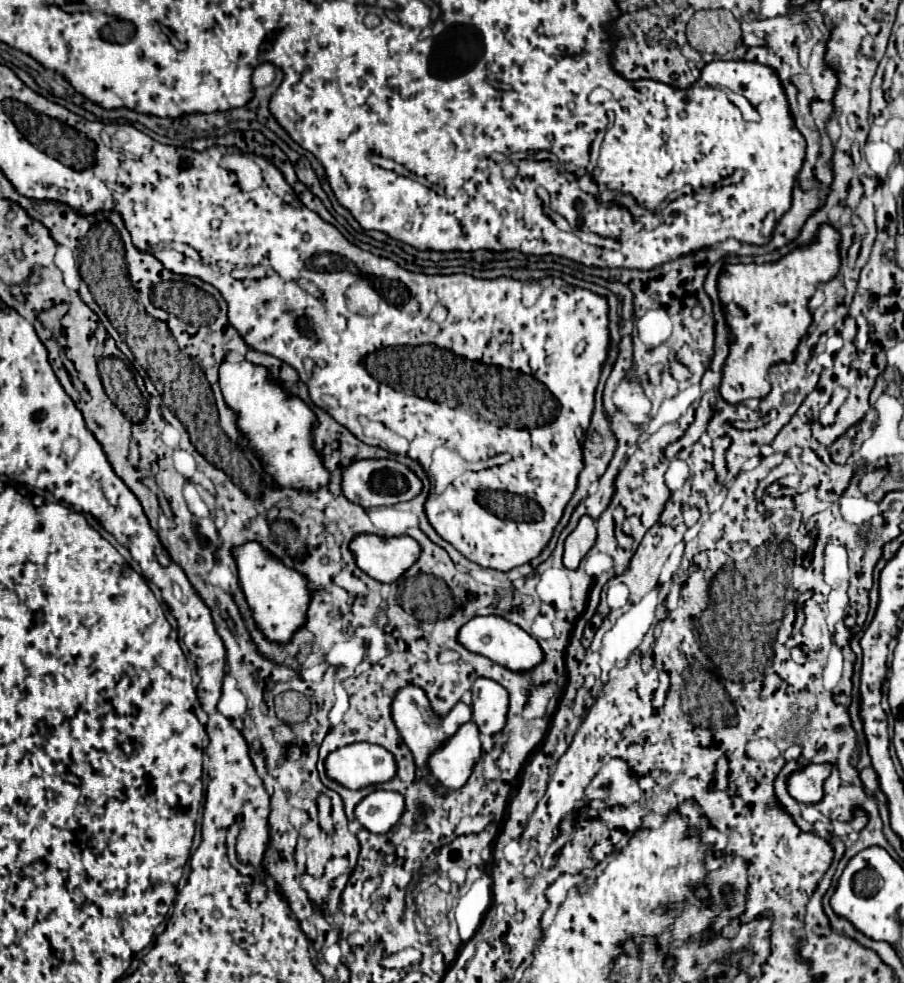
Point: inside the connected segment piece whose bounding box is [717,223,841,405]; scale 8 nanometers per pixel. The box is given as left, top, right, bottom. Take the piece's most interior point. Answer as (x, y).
(774, 296)

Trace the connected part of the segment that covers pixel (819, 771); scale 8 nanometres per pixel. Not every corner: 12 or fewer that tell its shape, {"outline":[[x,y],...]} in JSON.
{"outline":[[807,765],[787,777],[799,803],[817,803],[831,767]]}

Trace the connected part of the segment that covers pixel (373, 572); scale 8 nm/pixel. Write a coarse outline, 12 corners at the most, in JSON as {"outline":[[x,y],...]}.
{"outline":[[357,533],[349,551],[357,567],[393,583],[419,555],[411,537]]}

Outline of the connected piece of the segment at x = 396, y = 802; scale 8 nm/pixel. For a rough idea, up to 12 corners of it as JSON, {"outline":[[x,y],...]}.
{"outline":[[373,791],[355,807],[371,833],[387,833],[401,817],[403,797]]}

